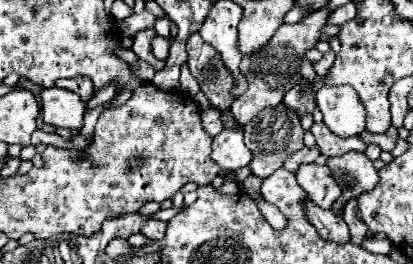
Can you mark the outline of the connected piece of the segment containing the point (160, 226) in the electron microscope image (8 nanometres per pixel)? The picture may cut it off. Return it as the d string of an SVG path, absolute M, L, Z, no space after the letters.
M150 219L148 223L144 223L144 227L140 229L148 239L162 239L166 233L166 223L158 221L158 219Z

